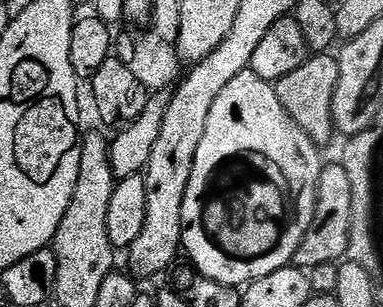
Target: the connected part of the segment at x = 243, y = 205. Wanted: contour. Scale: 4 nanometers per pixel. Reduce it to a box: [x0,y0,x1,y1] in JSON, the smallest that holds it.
[181,68,323,287]

